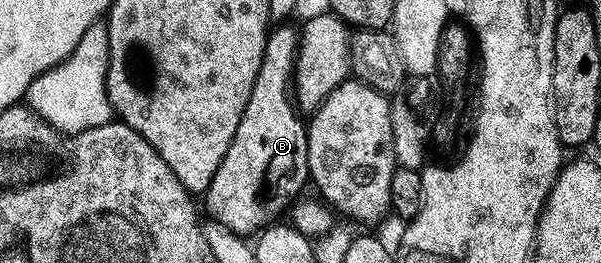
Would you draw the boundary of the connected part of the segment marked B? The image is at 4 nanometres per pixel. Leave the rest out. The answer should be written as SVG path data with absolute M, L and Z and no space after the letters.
M281 21L265 36L265 52L259 65L259 73L255 77L255 85L251 85L251 97L247 101L247 109L243 109L243 117L239 121L239 129L235 129L235 137L219 165L215 169L215 177L211 185L203 193L205 207L209 210L208 218L212 222L226 227L231 233L242 237L252 236L270 226L281 210L288 208L291 201L302 194L305 183L310 182L309 162L307 161L306 120L299 114L294 100L291 98L293 87L293 62L297 60L297 40L299 31L291 22Z

